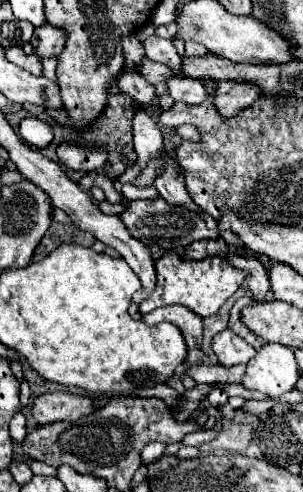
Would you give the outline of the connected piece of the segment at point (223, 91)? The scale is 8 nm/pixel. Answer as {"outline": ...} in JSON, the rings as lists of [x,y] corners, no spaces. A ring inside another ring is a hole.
{"outline":[[[232,81],[220,83],[216,89],[216,109],[222,117],[234,117],[240,109],[252,105],[260,95],[250,85],[234,85]]]}

